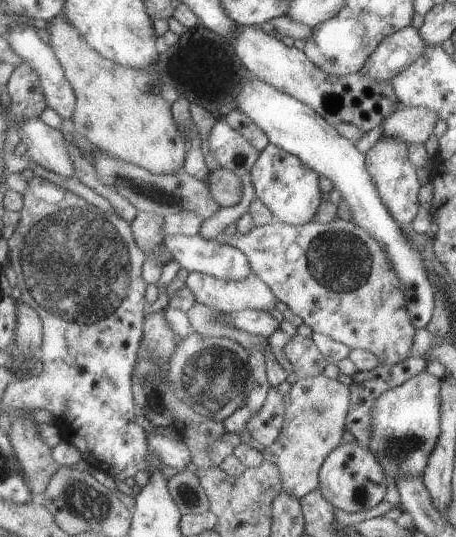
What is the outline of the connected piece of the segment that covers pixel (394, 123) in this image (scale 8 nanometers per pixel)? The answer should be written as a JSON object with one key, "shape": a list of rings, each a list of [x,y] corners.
{"shape":[[[404,107],[382,120],[381,137],[397,137],[405,145],[419,145],[432,134],[438,117],[431,109]]]}

